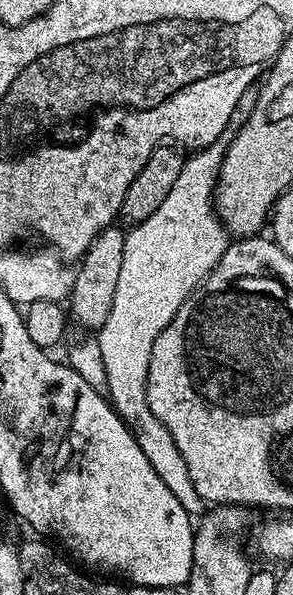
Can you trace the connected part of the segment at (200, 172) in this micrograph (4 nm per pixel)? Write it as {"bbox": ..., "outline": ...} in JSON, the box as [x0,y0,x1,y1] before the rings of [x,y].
{"bbox":[98,130,233,516],"outline":[[[227,130],[214,144],[191,153],[185,159],[181,175],[161,207],[146,220],[135,223],[125,233],[126,252],[122,252],[122,272],[118,276],[118,289],[114,291],[114,308],[110,308],[106,324],[102,324],[98,331],[103,367],[106,368],[106,392],[116,409],[116,414],[138,440],[138,448],[146,455],[146,460],[150,460],[150,468],[158,472],[162,484],[166,484],[166,488],[170,488],[170,492],[178,496],[178,504],[182,504],[182,508],[186,508],[186,512],[193,516],[203,515],[206,503],[194,489],[194,480],[190,480],[190,468],[186,468],[186,460],[182,458],[182,452],[178,450],[174,436],[170,436],[170,432],[166,432],[166,424],[162,424],[162,420],[158,420],[154,412],[150,412],[150,404],[146,400],[146,380],[150,368],[150,352],[154,352],[154,340],[158,340],[162,328],[166,328],[166,324],[174,320],[178,308],[182,308],[185,300],[199,288],[200,283],[218,264],[218,260],[222,260],[226,248],[230,245],[230,235],[216,213],[213,200],[217,176],[220,174],[222,160],[232,135],[233,133]]]}

